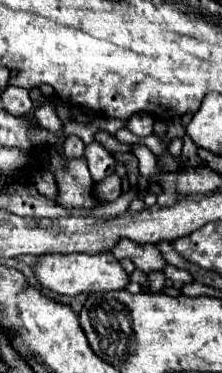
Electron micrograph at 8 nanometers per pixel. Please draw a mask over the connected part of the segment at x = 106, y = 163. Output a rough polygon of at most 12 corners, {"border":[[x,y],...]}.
{"border":[[100,144],[86,146],[90,174],[96,182],[114,172],[116,161]]}

